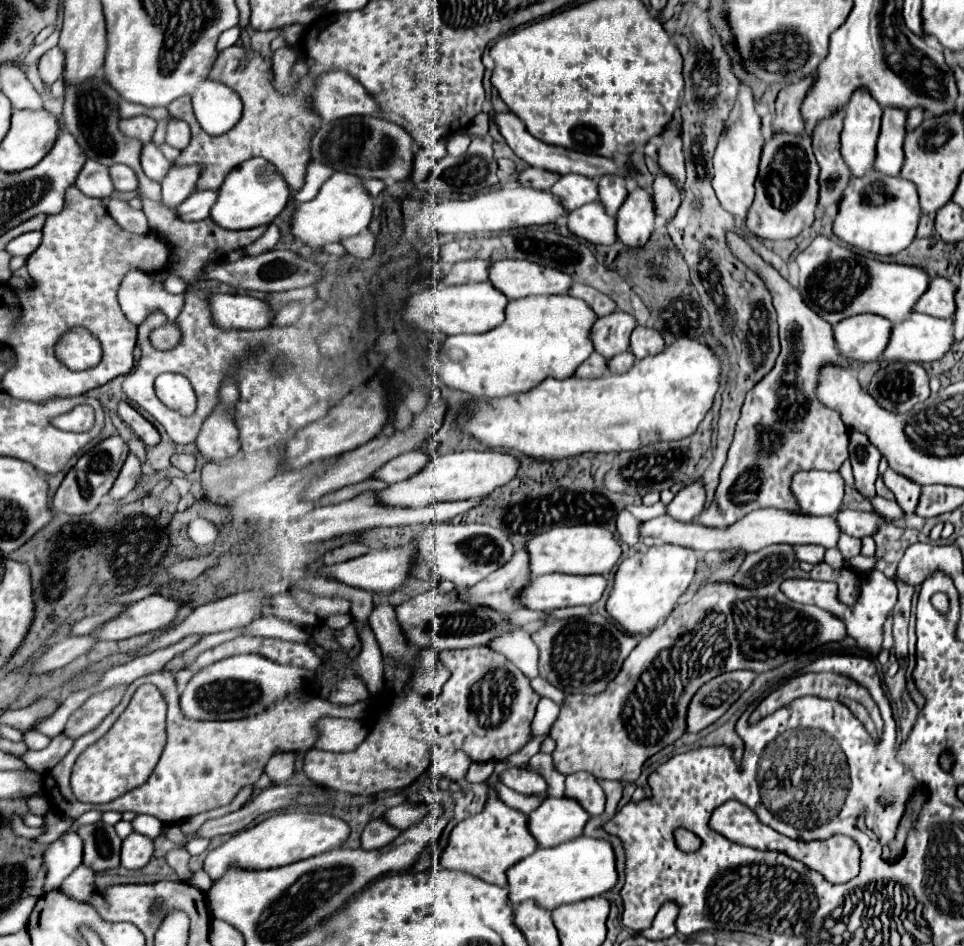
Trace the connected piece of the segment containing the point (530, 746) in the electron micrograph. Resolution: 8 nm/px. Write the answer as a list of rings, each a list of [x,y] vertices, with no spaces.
[[[538,736],[538,738],[532,738],[526,746],[522,746],[518,752],[510,754],[508,758],[500,760],[494,764],[494,772],[492,776],[486,780],[486,786],[488,786],[488,800],[484,804],[484,810],[480,814],[474,814],[474,816],[468,816],[466,820],[458,822],[454,826],[454,830],[450,832],[450,838],[448,838],[448,846],[442,850],[442,856],[440,856],[440,864],[442,868],[448,868],[448,870],[456,870],[456,872],[466,872],[466,874],[472,874],[488,884],[496,884],[496,886],[506,886],[506,876],[504,872],[516,864],[520,858],[526,858],[530,856],[538,844],[536,840],[530,836],[528,832],[528,826],[526,826],[526,816],[510,806],[506,806],[502,802],[502,798],[498,796],[498,792],[492,788],[492,780],[500,780],[500,774],[508,768],[518,768],[518,766],[526,766],[528,760],[538,752],[540,748],[540,742],[544,740],[546,736]]]

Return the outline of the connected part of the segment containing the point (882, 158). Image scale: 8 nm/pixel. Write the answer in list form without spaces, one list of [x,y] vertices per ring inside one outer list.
[[[884,108],[882,128],[876,144],[874,170],[886,176],[898,176],[900,164],[904,162],[902,142],[906,136],[906,112],[896,108]]]

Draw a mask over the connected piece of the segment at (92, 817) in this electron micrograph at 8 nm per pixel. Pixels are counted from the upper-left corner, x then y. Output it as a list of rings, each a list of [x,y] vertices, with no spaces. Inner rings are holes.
[[[91,810],[80,816],[78,819],[76,819],[76,822],[74,822],[74,826],[70,828],[70,830],[78,830],[78,826],[80,824],[95,824],[101,819],[102,812],[97,810]]]

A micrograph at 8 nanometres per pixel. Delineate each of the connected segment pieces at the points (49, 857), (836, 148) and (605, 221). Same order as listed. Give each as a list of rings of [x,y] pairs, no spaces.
[[[66,832],[58,840],[46,846],[42,854],[46,866],[46,880],[42,886],[42,894],[58,890],[62,880],[72,874],[74,868],[82,864],[82,840],[76,832]]]
[[[842,114],[824,120],[820,128],[812,134],[812,150],[820,166],[820,196],[818,208],[828,210],[840,202],[840,196],[850,180],[850,168],[840,154],[840,132],[842,132]]]
[[[598,202],[586,204],[576,208],[568,214],[568,230],[592,244],[614,244],[616,242],[616,230],[614,230],[614,218],[604,214],[604,208]]]

